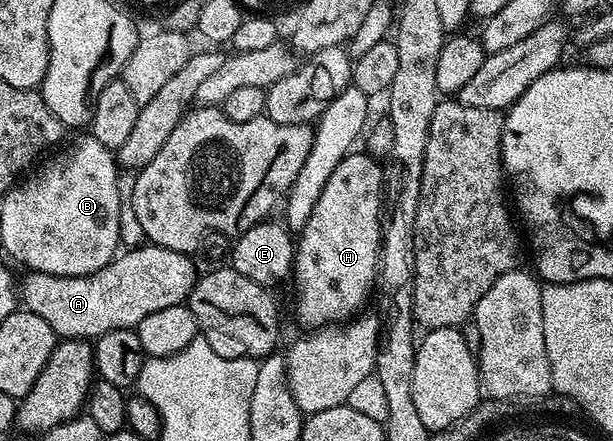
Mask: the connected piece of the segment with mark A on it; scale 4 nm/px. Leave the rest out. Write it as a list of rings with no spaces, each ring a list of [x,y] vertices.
[[[141,245],[117,254],[104,268],[86,276],[52,276],[29,270],[25,279],[19,280],[18,299],[23,310],[42,317],[42,321],[46,321],[61,340],[94,341],[114,329],[135,329],[142,317],[150,317],[150,313],[158,313],[158,309],[170,309],[170,305],[184,303],[198,278],[198,270],[192,261],[192,255],[183,255],[174,249]]]

